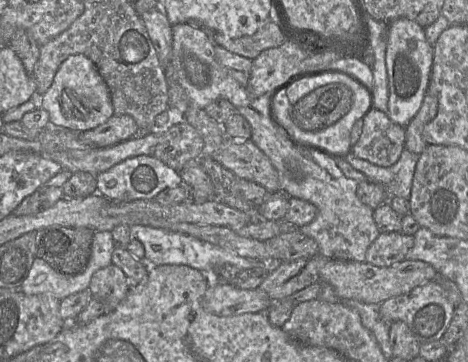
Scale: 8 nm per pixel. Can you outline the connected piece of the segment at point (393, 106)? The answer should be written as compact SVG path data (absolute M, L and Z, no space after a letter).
M399 18L389 23L386 66L389 83L388 116L406 127L422 106L431 79L434 46L425 36L425 30L415 21Z

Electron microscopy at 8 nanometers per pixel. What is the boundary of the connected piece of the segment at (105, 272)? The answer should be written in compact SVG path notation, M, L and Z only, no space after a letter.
M113 263L97 270L91 277L91 297L105 305L105 313L115 309L126 297L129 282L123 271Z

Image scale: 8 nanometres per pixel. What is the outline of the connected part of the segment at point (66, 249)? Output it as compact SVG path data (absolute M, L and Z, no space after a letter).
M49 226L36 231L36 257L67 275L82 273L89 262L94 231L89 228Z

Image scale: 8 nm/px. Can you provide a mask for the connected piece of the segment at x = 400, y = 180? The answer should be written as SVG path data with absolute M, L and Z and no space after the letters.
M405 148L402 151L399 160L390 167L374 165L366 160L351 155L351 153L346 155L345 158L354 169L363 173L367 179L372 180L385 188L388 195L388 202L390 197L396 196L410 200L413 177L420 155L412 153Z

